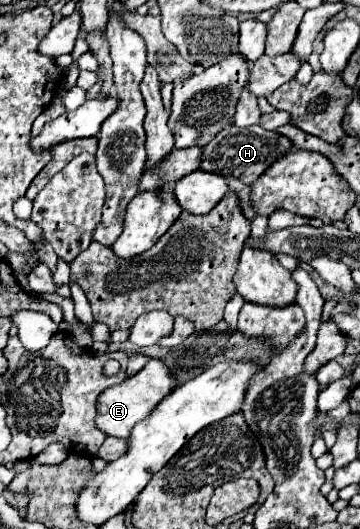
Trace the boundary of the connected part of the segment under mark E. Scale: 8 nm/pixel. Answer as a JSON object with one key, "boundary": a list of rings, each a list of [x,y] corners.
{"boundary":[[[149,359],[149,363],[133,377],[127,377],[121,385],[117,387],[109,387],[99,395],[97,401],[97,417],[95,417],[95,425],[107,433],[107,435],[115,435],[115,437],[129,437],[131,429],[143,421],[145,417],[149,417],[149,413],[173,391],[177,389],[177,375],[173,375],[173,371],[165,365],[165,361],[161,359]]]}

